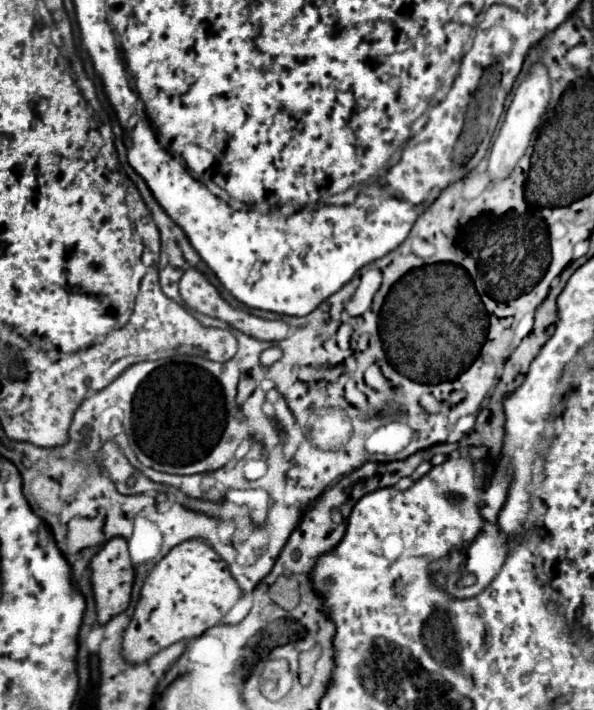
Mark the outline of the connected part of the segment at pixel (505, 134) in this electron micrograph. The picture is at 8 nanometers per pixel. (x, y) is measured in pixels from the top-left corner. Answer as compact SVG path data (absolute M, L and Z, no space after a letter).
M536 61L532 65L532 69L528 71L528 75L524 77L524 81L520 81L520 85L516 87L514 99L506 111L504 123L498 131L498 137L490 149L490 163L488 163L488 173L492 179L504 179L508 177L508 173L514 169L514 165L518 163L518 159L524 155L530 135L534 133L534 129L542 123L542 117L546 113L550 101L550 77L548 77L548 67L542 61Z

